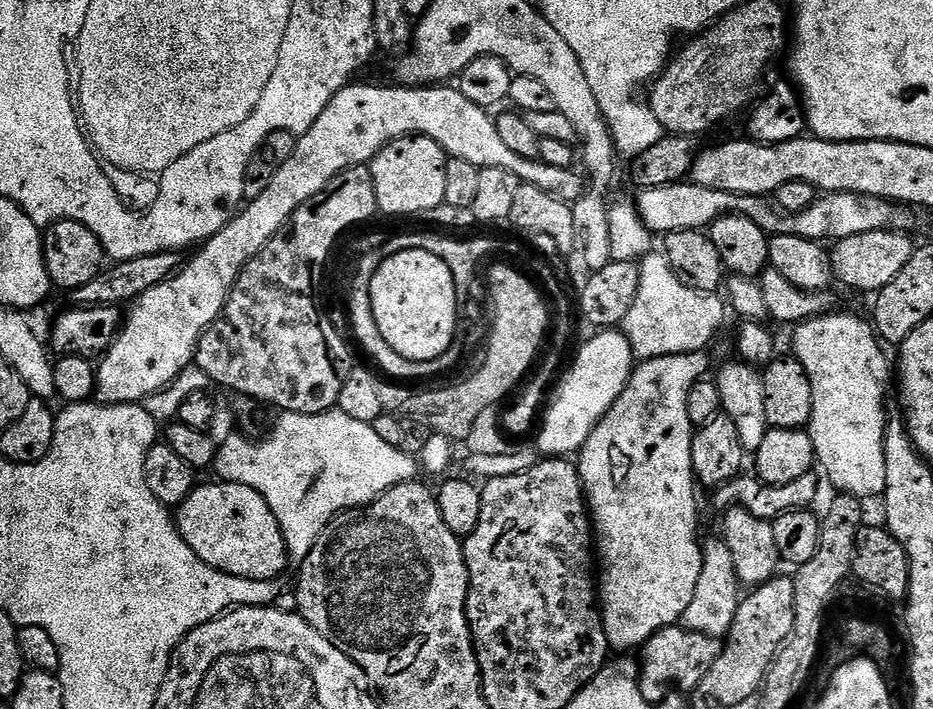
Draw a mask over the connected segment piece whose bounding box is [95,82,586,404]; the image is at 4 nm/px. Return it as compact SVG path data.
M353 82L345 86L342 90L338 90L338 94L334 94L334 98L330 98L330 102L326 106L326 110L322 110L322 114L318 114L318 122L314 122L314 126L310 126L310 130L306 130L304 136L299 137L294 146L294 154L290 154L288 159L282 166L282 170L278 170L278 174L274 174L270 186L266 186L266 190L262 190L262 194L258 194L258 198L247 201L237 211L226 226L222 226L222 230L218 230L218 234L214 234L211 238L204 241L203 245L197 247L191 253L192 261L185 263L180 271L174 276L170 276L166 282L162 282L158 286L154 286L150 290L146 290L146 294L137 296L132 301L127 309L126 315L123 317L120 330L116 333L116 339L112 341L112 345L108 347L107 352L99 357L98 367L96 369L96 395L95 399L102 404L138 404L144 402L148 397L160 393L168 385L174 383L179 378L185 368L193 363L196 355L196 348L200 345L200 337L212 323L217 320L220 313L223 312L228 295L232 292L234 282L240 277L240 272L246 266L246 262L250 262L250 258L254 258L254 254L258 254L262 250L262 246L266 246L266 242L270 242L270 238L274 238L274 234L278 234L278 230L282 230L282 226L286 226L286 222L294 214L294 210L298 210L298 206L302 206L302 202L310 202L310 198L314 198L314 194L318 194L322 190L326 190L326 186L338 174L342 174L351 168L371 165L375 156L380 153L386 145L392 140L400 140L403 136L425 136L434 142L438 142L438 146L442 146L442 150L451 158L462 158L462 162L474 162L474 166L481 168L501 168L502 170L510 170L510 174L514 174L520 179L521 184L533 184L538 186L538 190L546 190L546 194L554 194L554 198L575 202L584 195L586 191L585 181L582 179L581 173L572 168L559 168L558 166L546 166L539 160L530 160L521 158L518 154L512 153L502 142L502 138L498 138L498 126L495 119L490 115L489 109L479 108L474 106L474 102L470 102L470 98L466 98L460 93L459 87L456 86L395 86L396 88L379 88L376 84L360 84L361 82Z

